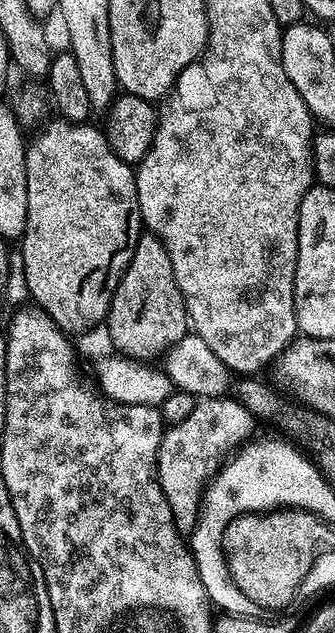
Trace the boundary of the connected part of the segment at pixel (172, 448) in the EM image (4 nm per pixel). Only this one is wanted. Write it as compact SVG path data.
M219 397L199 398L186 420L175 422L163 430L158 450L158 480L160 489L164 489L164 497L168 497L168 509L172 509L176 529L183 537L194 534L210 480L218 474L228 456L253 436L250 434L254 426L254 414L237 398Z

